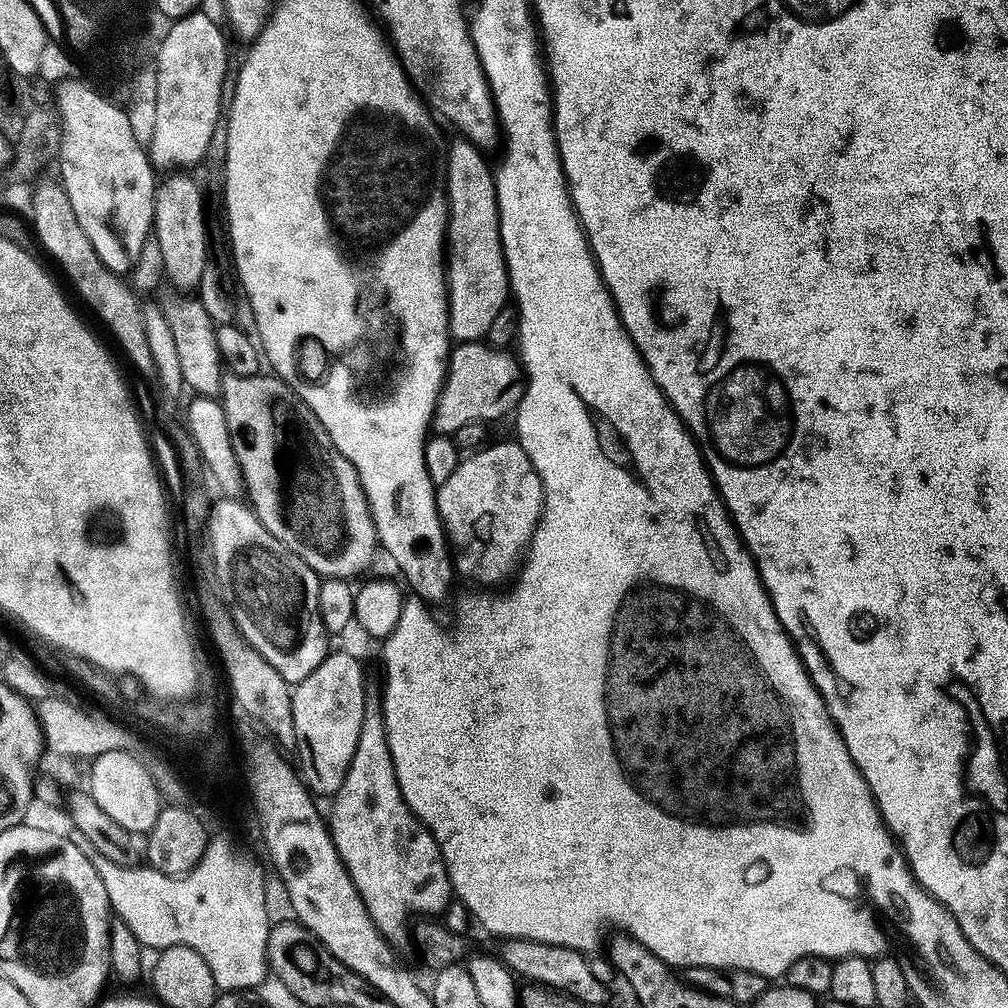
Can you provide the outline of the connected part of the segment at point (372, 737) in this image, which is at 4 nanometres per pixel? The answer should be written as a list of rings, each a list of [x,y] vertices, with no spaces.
[[[379,695],[364,697],[364,717],[361,733],[358,734],[357,749],[353,760],[346,770],[345,780],[337,790],[332,803],[330,831],[332,841],[340,855],[340,861],[346,866],[366,910],[372,916],[377,928],[387,930],[396,928],[412,912],[440,912],[450,900],[448,871],[440,853],[440,847],[431,832],[421,824],[420,819],[408,809],[408,804],[400,792],[396,771],[392,766],[388,739],[384,734],[384,716],[382,700]]]

